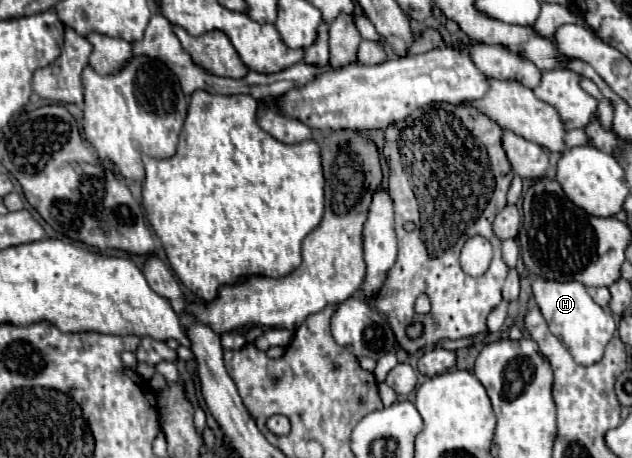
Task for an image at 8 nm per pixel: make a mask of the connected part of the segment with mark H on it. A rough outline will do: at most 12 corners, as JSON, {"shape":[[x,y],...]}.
{"shape":[[534,279],[550,331],[594,365],[616,323],[578,281]]}

